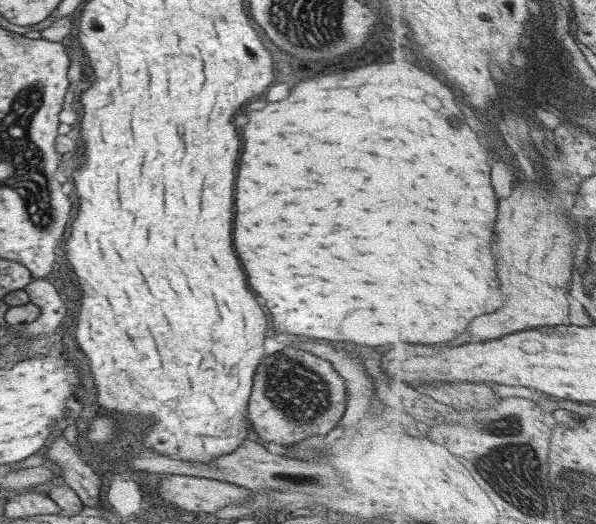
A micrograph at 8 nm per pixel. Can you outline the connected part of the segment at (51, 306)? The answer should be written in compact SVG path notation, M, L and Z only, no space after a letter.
M31 278L23 289L28 295L28 302L39 307L39 316L25 323L27 334L31 336L52 333L65 316L64 300L58 290L45 278Z

